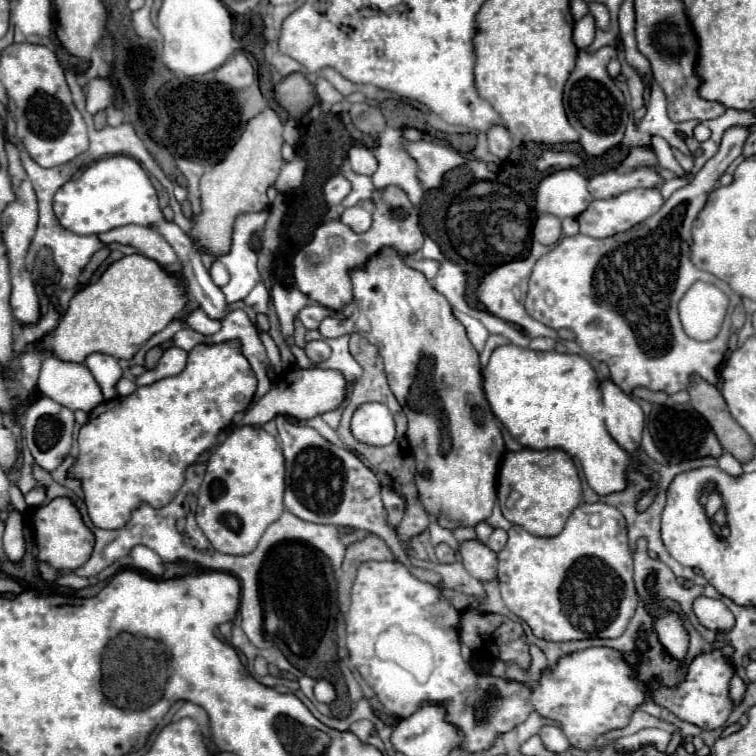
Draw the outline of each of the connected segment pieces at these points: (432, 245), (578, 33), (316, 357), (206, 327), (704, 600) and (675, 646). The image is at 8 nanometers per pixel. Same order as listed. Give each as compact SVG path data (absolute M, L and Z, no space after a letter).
M431 238L425 240L425 244L423 244L423 248L421 248L421 256L423 256L423 258L433 258L433 260L439 260L439 262L443 260L443 254L441 254L437 242L431 240Z
M591 14L583 16L581 20L577 20L575 22L575 30L573 30L573 42L575 42L575 46L581 48L581 50L585 50L593 42L595 30L597 30L597 26L595 26L595 18Z
M323 340L307 342L305 352L307 352L309 360L311 360L311 362L315 362L315 364L317 364L317 362L321 362L321 360L327 360L327 358L331 356L331 348L329 348L329 344L327 344L327 342L323 342Z
M193 310L191 314L181 316L181 318L189 324L189 328L193 328L205 336L211 336L221 328L221 320L211 320L203 310Z
M699 596L693 602L693 612L695 612L699 624L709 628L709 630L731 632L733 626L735 626L733 612L721 600Z
M661 614L655 620L655 630L659 634L661 644L667 648L669 654L673 654L675 658L685 658L689 640L687 640L687 632L683 630L675 614Z

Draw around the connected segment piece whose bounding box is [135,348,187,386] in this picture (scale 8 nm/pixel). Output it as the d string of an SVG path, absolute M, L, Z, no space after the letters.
M167 348L157 364L155 370L147 370L145 374L135 378L137 386L147 386L155 380L167 378L167 376L175 376L179 374L187 364L187 352L183 352L183 348Z

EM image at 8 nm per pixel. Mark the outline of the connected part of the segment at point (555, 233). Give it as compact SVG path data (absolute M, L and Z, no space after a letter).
M543 214L537 218L533 228L533 238L541 244L555 244L561 238L561 220L551 214Z

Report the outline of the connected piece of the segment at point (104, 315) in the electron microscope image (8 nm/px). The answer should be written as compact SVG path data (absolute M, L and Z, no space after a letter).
M131 254L131 256L123 256L121 260L113 262L97 282L85 286L81 292L77 292L71 302L69 302L69 310L65 312L65 316L59 320L57 328L43 338L43 342L39 344L39 348L47 348L51 350L57 358L61 360L69 360L69 362L83 362L89 354L93 352L103 352L115 358L125 358L131 360L137 350L157 332L161 332L177 314L181 314L185 310L189 302L187 296L187 284L181 276L181 272L167 272L161 264L157 264L155 260L141 256L141 254Z

